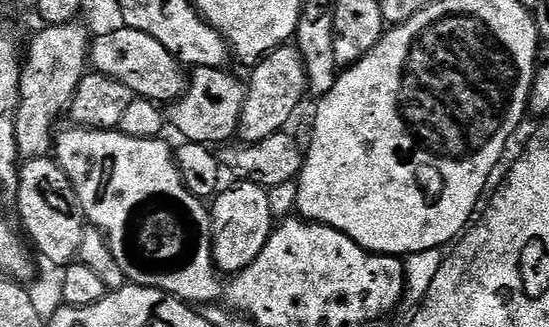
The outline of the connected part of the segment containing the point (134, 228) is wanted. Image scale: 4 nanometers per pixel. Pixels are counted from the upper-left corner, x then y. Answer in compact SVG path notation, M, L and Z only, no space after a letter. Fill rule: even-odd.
M118 128L58 131L53 157L75 189L84 219L105 235L107 247L117 260L120 275L128 283L163 290L188 304L211 304L219 294L215 262L211 259L211 215L204 199L185 188L173 157L172 147L159 138L125 136Z

